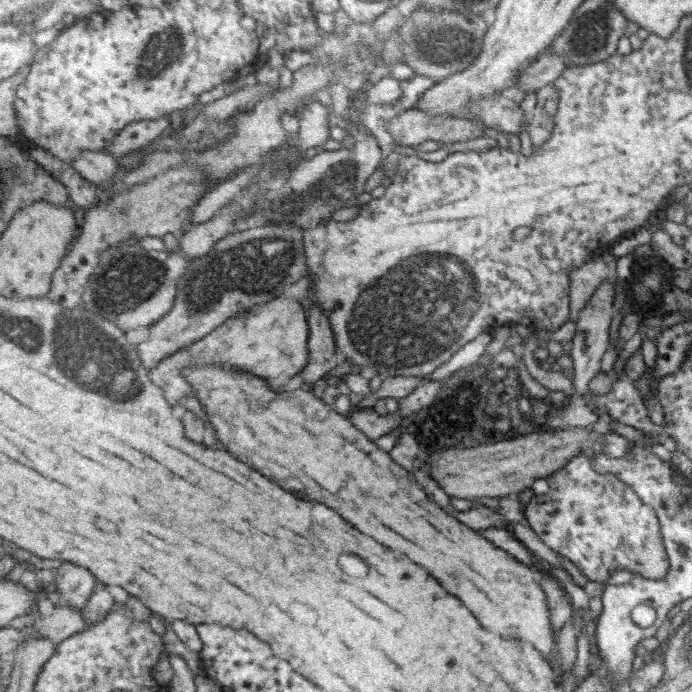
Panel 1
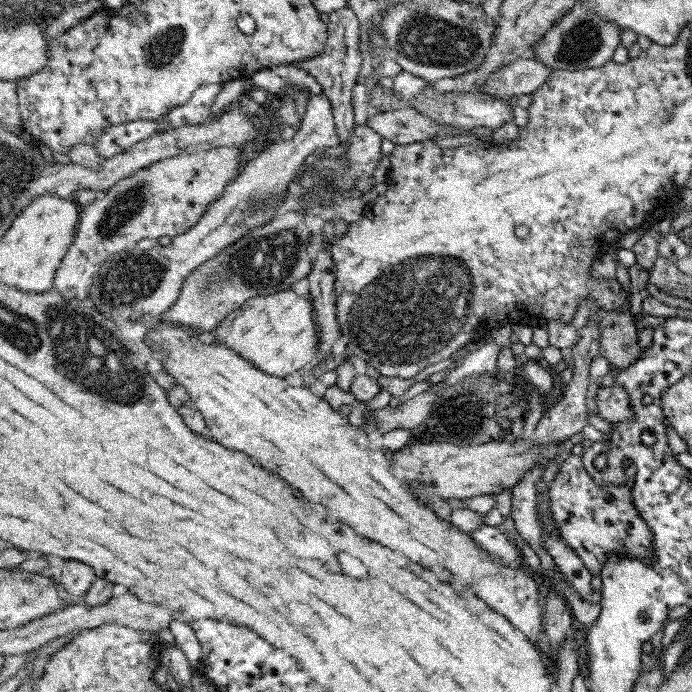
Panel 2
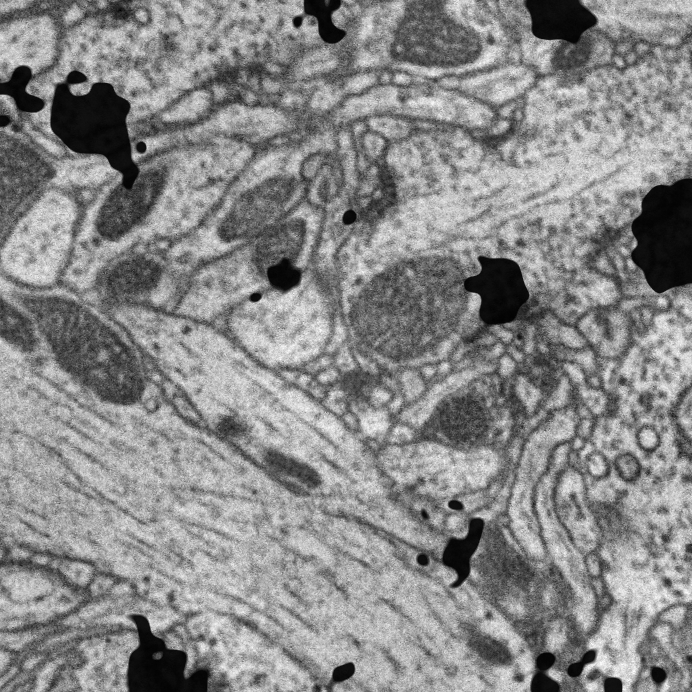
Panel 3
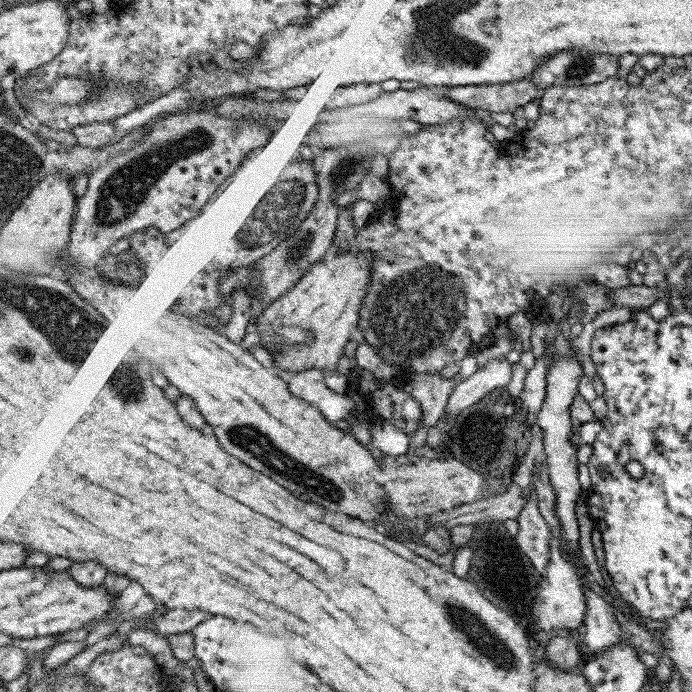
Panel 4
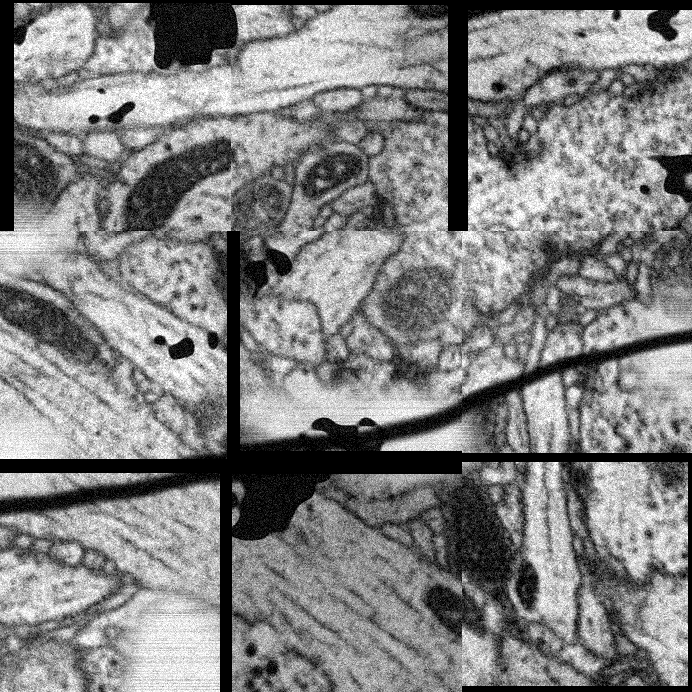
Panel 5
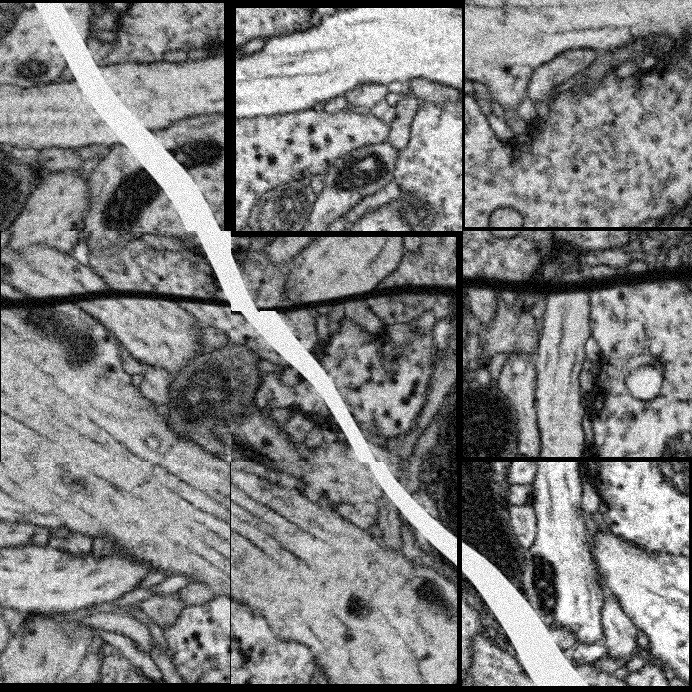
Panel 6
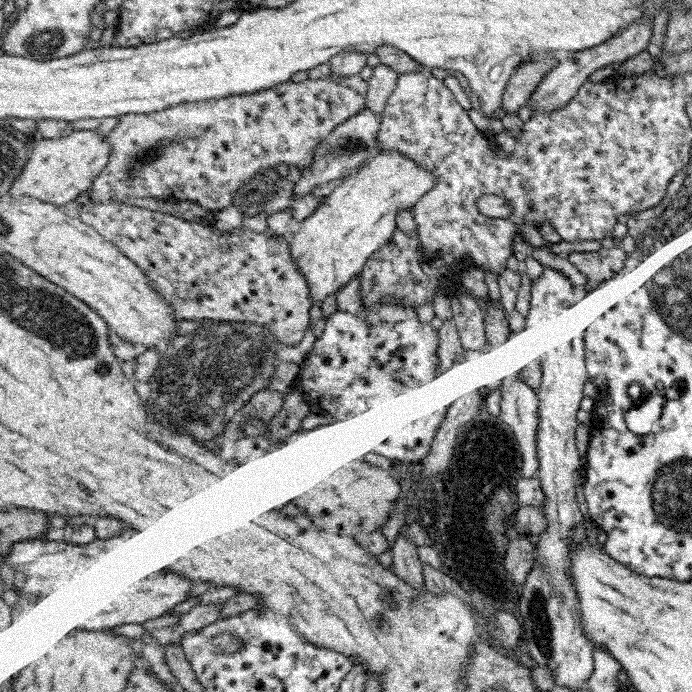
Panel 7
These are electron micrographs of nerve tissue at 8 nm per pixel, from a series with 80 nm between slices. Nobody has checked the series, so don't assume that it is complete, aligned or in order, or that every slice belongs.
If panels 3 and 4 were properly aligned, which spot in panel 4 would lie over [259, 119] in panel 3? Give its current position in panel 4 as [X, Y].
[252, 114]

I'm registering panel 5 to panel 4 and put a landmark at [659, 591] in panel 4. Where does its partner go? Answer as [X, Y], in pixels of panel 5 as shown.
[643, 569]

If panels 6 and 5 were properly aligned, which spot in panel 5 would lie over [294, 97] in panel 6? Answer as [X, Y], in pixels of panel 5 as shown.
[267, 98]

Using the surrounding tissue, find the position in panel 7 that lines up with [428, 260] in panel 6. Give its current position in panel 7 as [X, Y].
[419, 230]

